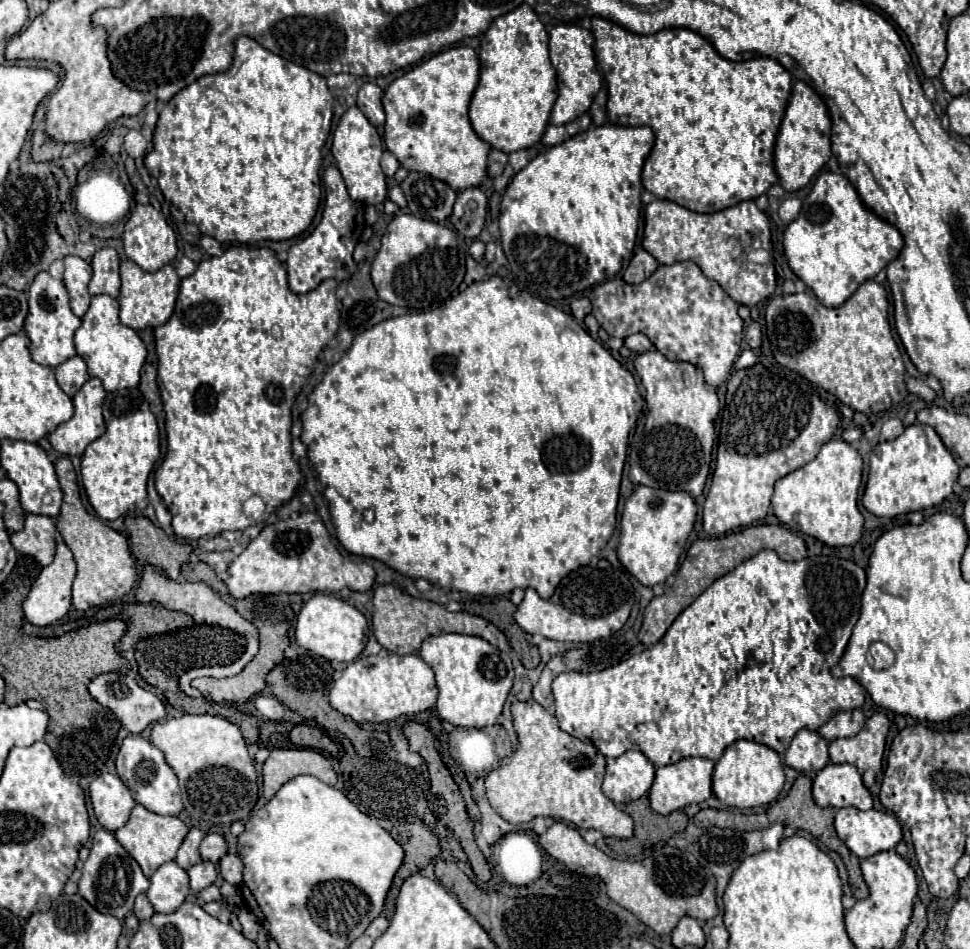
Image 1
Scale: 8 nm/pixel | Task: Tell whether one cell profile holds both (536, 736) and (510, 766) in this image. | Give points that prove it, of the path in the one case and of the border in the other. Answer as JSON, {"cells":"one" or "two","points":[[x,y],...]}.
{"cells":"one","points":[[527,753]]}

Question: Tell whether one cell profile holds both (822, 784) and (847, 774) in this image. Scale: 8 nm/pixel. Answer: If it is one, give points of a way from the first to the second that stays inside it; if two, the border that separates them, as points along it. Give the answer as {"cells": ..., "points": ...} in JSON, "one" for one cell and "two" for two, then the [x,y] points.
{"cells":"one","points":[[837,771]]}

